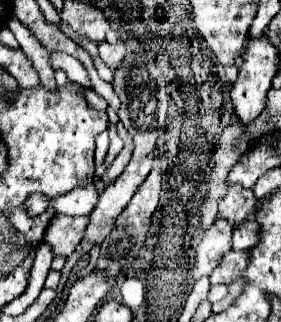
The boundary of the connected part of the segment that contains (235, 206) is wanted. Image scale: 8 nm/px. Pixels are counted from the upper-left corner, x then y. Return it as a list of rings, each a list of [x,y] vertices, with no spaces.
[[[230,186],[226,196],[218,202],[218,218],[230,220],[232,226],[246,220],[246,216],[254,210],[256,198],[252,190],[246,190],[242,186]]]

